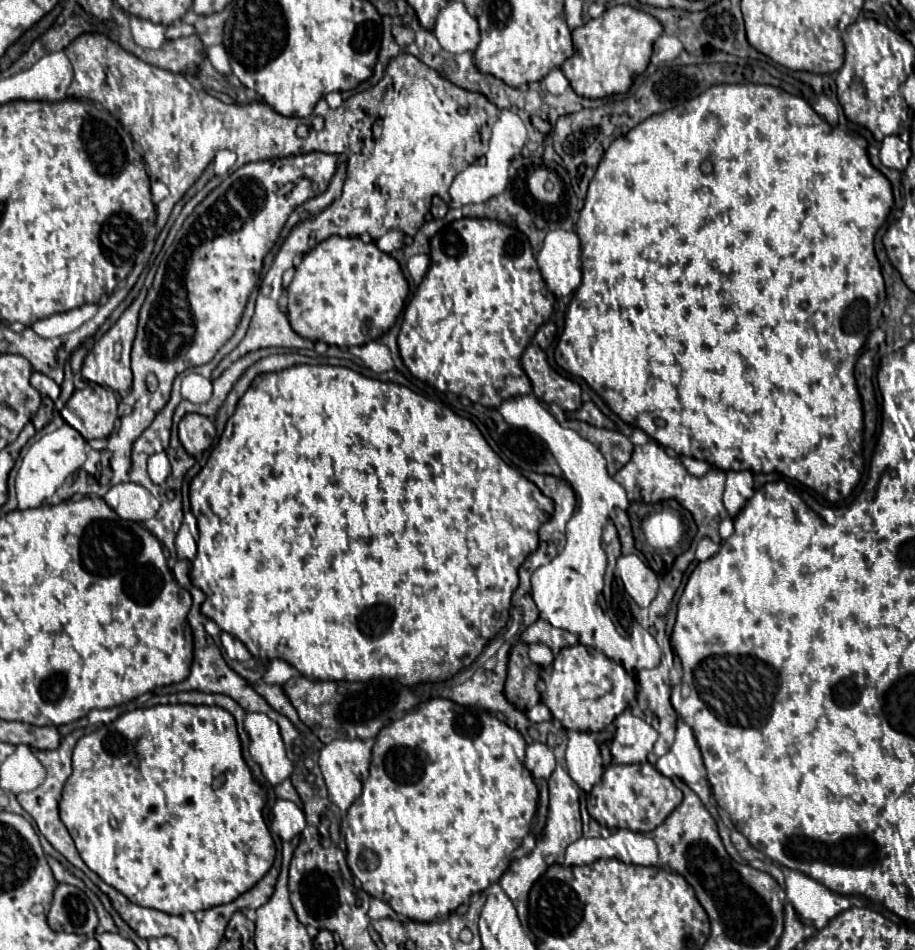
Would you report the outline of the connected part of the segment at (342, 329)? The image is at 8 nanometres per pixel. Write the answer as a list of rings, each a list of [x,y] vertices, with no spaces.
[[[330,237],[308,251],[296,267],[296,275],[288,287],[288,319],[292,329],[310,341],[324,341],[340,347],[366,345],[376,341],[394,325],[396,317],[404,309],[406,297],[408,283],[392,255],[380,251],[376,243],[364,243],[358,237]]]

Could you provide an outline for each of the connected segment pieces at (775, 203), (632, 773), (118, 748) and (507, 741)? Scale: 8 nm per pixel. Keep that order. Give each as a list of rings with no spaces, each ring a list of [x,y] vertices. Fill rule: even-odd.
[[[744,83],[744,84],[718,84],[718,87],[710,87],[704,93],[700,93],[694,99],[688,99],[685,103],[678,104],[660,115],[652,115],[650,119],[646,119],[644,123],[640,123],[638,127],[634,127],[632,131],[628,131],[628,135],[616,139],[612,143],[612,147],[608,147],[608,151],[604,153],[604,159],[600,161],[596,175],[588,187],[588,195],[584,201],[584,209],[580,211],[580,219],[576,223],[576,233],[580,237],[580,245],[582,245],[582,283],[580,287],[574,291],[574,297],[568,305],[568,313],[566,313],[566,325],[564,331],[560,335],[560,341],[554,349],[554,359],[556,363],[576,375],[582,377],[606,403],[608,407],[628,425],[634,425],[642,431],[646,431],[652,439],[656,439],[662,447],[672,449],[676,455],[688,455],[700,461],[706,461],[722,471],[754,471],[754,473],[782,473],[790,479],[796,479],[800,483],[804,483],[806,487],[814,489],[816,493],[824,495],[830,503],[840,503],[844,501],[852,489],[856,487],[856,483],[860,481],[860,469],[862,469],[862,431],[864,431],[864,421],[862,421],[862,401],[860,401],[860,393],[856,387],[856,379],[854,379],[854,367],[858,357],[864,353],[866,347],[866,333],[872,331],[880,317],[882,317],[882,307],[886,301],[886,289],[884,289],[884,279],[882,279],[882,271],[880,271],[880,263],[874,255],[874,235],[880,229],[880,225],[886,221],[888,213],[890,213],[894,205],[894,197],[890,181],[870,163],[868,157],[868,143],[862,137],[850,135],[840,131],[838,127],[832,127],[828,121],[824,121],[818,113],[814,113],[814,109],[800,97],[786,93],[784,89],[774,89],[770,85]],[[702,161],[710,161],[714,165],[714,171],[710,175],[704,175],[700,171]],[[836,327],[840,327],[842,337],[838,337],[838,345],[830,345],[830,341],[826,339],[826,333],[834,331]],[[656,419],[664,419],[666,427],[656,427]]]
[[[650,763],[610,765],[602,777],[602,795],[608,811],[614,815],[616,827],[640,833],[656,829],[682,801],[682,791]]]
[[[154,705],[154,707],[144,707],[144,709],[134,709],[130,713],[120,715],[116,721],[110,723],[110,727],[100,727],[84,737],[78,739],[74,747],[74,771],[70,779],[64,785],[62,801],[60,801],[60,817],[70,831],[80,857],[84,863],[96,871],[108,885],[118,889],[122,895],[126,895],[132,903],[140,907],[150,907],[158,909],[170,915],[182,915],[190,911],[202,911],[210,909],[214,905],[224,905],[234,901],[238,895],[254,887],[272,867],[274,861],[274,841],[272,835],[264,823],[262,817],[262,807],[266,803],[266,795],[260,789],[260,785],[252,779],[250,769],[244,763],[242,757],[242,747],[240,739],[236,733],[236,721],[234,717],[222,709],[222,707],[208,707],[208,705]],[[218,775],[224,775],[224,783],[216,779]]]
[[[430,699],[420,703],[414,711],[406,713],[400,721],[390,723],[390,727],[384,727],[372,749],[372,765],[370,765],[370,777],[366,779],[362,787],[362,795],[352,803],[346,817],[342,819],[342,835],[346,841],[346,859],[350,865],[350,871],[356,879],[360,879],[362,889],[388,903],[398,915],[412,919],[412,921],[432,921],[446,917],[454,913],[460,905],[470,903],[470,897],[474,893],[486,891],[492,883],[496,883],[502,873],[508,867],[510,853],[522,843],[522,839],[530,831],[532,817],[536,813],[538,805],[538,789],[534,785],[534,779],[530,771],[524,767],[524,749],[526,741],[520,735],[520,731],[510,729],[506,723],[498,721],[496,717],[488,715],[482,709],[476,707],[462,707],[458,703],[452,703],[448,699]]]

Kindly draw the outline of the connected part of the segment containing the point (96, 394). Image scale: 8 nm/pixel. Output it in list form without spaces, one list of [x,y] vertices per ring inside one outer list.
[[[86,383],[84,389],[74,391],[60,414],[84,439],[104,439],[119,418],[118,404],[114,391],[96,383]]]

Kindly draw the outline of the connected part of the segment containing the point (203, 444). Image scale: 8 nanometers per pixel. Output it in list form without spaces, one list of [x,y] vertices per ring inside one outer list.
[[[188,413],[180,421],[178,435],[180,435],[184,449],[192,457],[198,457],[214,443],[216,429],[214,429],[214,423],[208,417],[198,415],[198,413]]]

